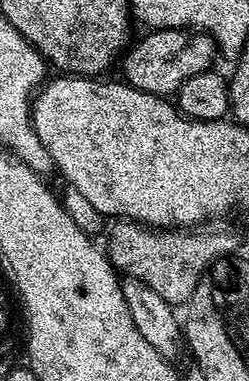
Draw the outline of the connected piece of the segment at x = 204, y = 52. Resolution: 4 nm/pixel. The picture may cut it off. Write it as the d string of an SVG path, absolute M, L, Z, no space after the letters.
M155 29L146 34L138 41L136 38L125 50L119 69L125 72L123 77L128 84L157 97L175 95L191 75L213 69L213 60L219 57L217 43L207 33L189 29Z

